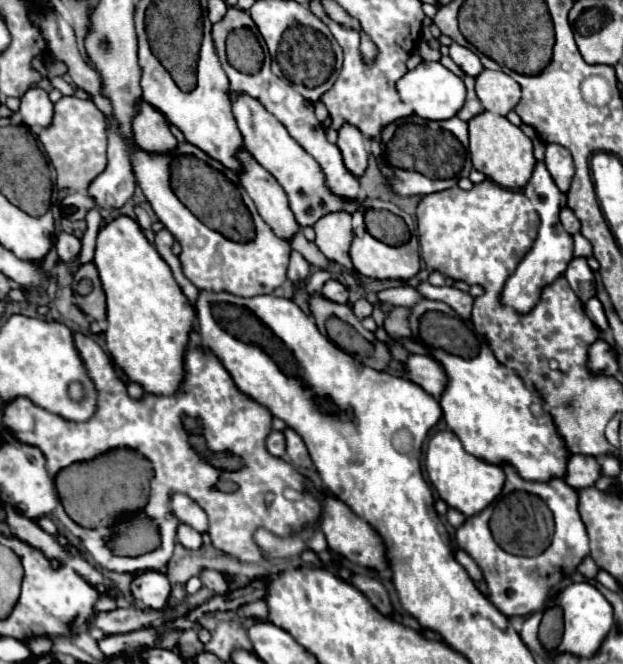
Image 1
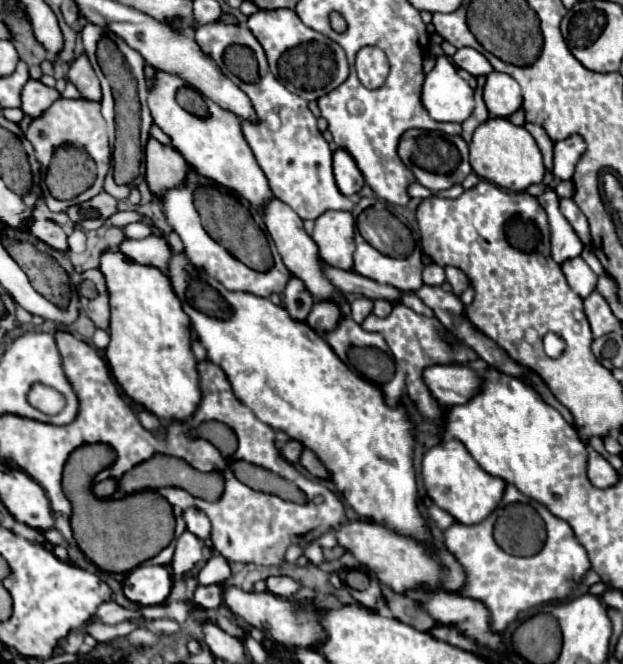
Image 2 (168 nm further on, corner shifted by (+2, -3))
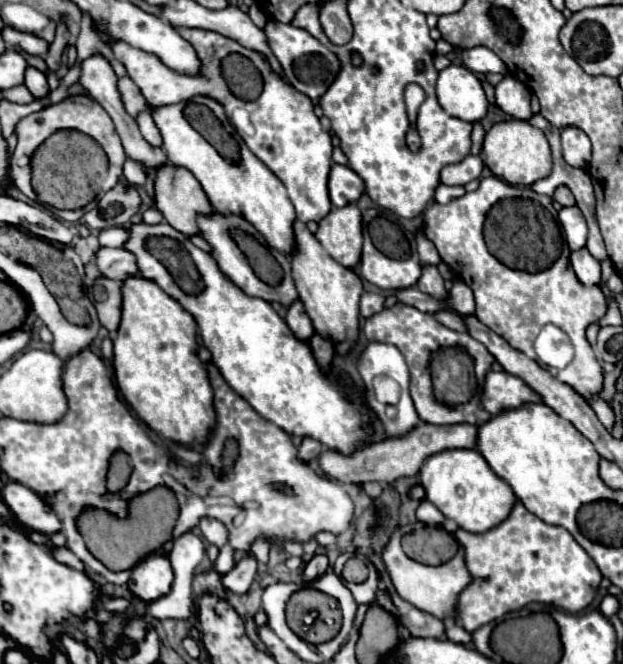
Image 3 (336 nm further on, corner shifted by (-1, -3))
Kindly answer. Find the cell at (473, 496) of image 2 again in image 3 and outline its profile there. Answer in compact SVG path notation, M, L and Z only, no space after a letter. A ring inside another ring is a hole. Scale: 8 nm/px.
M444 450L430 456L420 470L420 484L426 490L426 498L446 518L474 534L484 534L504 522L516 502L512 488L492 472L484 456L476 450Z

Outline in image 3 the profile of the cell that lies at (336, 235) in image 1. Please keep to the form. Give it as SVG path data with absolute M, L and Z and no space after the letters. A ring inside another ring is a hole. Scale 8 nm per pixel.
M348 204L344 208L332 208L330 214L318 222L318 232L314 234L316 240L326 248L326 252L340 262L346 268L354 268L360 260L360 252L362 252L362 214L360 208L354 204Z

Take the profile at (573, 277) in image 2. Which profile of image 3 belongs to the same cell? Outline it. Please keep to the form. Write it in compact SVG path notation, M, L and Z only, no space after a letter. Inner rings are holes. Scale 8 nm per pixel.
M580 248L570 254L572 268L580 282L584 284L600 284L600 262L588 252L588 248Z

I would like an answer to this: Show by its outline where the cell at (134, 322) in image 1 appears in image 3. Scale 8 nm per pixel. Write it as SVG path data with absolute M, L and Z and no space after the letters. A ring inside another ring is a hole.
M140 276L124 280L122 294L122 322L118 338L114 340L114 372L122 396L134 408L138 418L144 420L158 436L178 446L202 448L204 440L208 440L216 426L216 412L212 408L212 388L206 366L202 366L196 354L196 322L192 314L184 312L184 308L180 308L180 304L152 280Z

